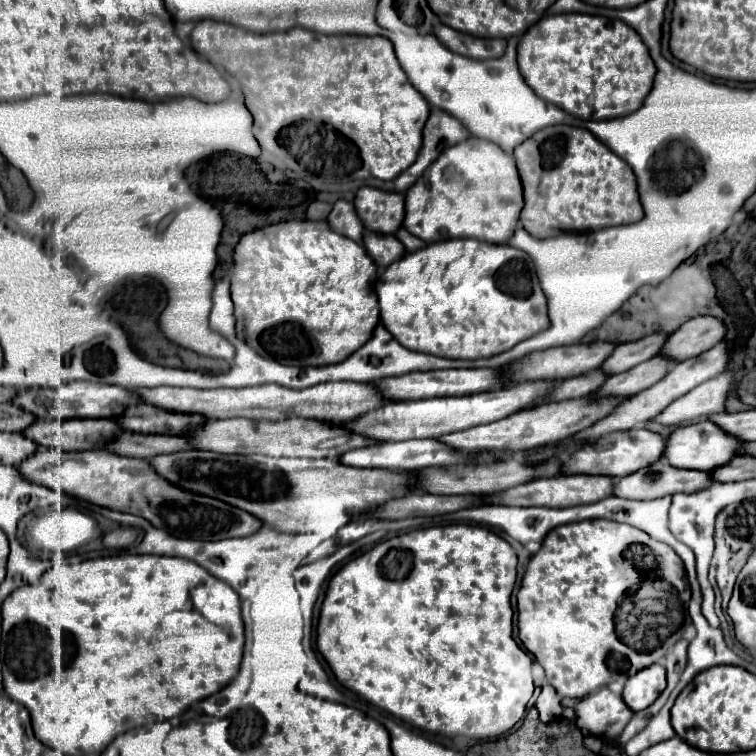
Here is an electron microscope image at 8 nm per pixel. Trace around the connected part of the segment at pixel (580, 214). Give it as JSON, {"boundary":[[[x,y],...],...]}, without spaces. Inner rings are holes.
{"boundary":[[[574,125],[546,127],[518,145],[514,157],[526,199],[520,221],[538,239],[636,223],[644,217],[632,169],[586,129]]]}

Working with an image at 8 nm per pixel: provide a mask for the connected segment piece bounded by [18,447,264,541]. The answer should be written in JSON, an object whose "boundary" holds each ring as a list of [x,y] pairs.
{"boundary":[[[50,447],[46,451],[36,451],[36,455],[22,461],[18,469],[34,483],[52,487],[60,493],[90,501],[94,505],[144,517],[154,527],[184,539],[218,541],[228,537],[248,537],[260,531],[264,525],[254,515],[248,515],[248,511],[230,507],[220,499],[196,495],[194,491],[184,491],[184,487],[174,487],[174,483],[168,483],[168,479],[160,479],[146,459],[122,457],[108,449],[66,453]]]}

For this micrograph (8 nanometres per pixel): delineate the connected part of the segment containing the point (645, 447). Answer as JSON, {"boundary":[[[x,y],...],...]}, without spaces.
{"boundary":[[[628,429],[604,435],[594,445],[582,447],[580,451],[572,453],[564,461],[562,473],[590,473],[590,475],[616,475],[624,477],[640,467],[648,467],[648,463],[656,463],[664,457],[664,437],[648,431],[648,429]]]}

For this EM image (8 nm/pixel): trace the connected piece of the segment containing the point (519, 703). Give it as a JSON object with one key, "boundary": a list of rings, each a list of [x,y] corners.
{"boundary":[[[457,523],[440,527],[428,527],[428,529],[416,529],[386,541],[380,541],[376,547],[366,551],[364,555],[348,561],[340,571],[334,573],[334,577],[328,581],[326,597],[322,603],[320,611],[320,621],[318,621],[318,637],[316,645],[318,651],[324,655],[326,663],[330,665],[332,673],[336,679],[372,701],[374,705],[390,711],[398,719],[402,719],[408,725],[432,731],[432,733],[442,733],[448,737],[464,735],[472,739],[480,737],[494,737],[502,735],[508,729],[512,729],[524,715],[526,703],[534,693],[532,685],[532,659],[528,653],[524,653],[516,641],[512,639],[512,605],[510,605],[510,595],[516,585],[516,553],[510,547],[506,539],[500,535],[492,533],[490,529],[481,525],[468,523]]]}

